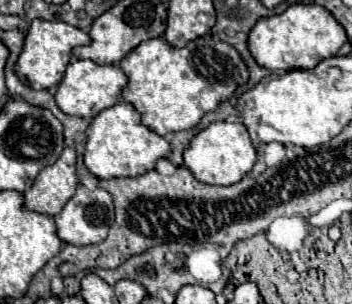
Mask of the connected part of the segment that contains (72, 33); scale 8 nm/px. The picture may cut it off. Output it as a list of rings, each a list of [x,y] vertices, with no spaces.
[[[33,20],[27,38],[25,38],[25,46],[23,52],[19,56],[17,62],[17,74],[21,78],[21,82],[31,84],[35,90],[49,90],[55,88],[61,78],[65,76],[65,68],[71,62],[71,50],[75,46],[83,46],[89,44],[91,38],[87,32],[65,24],[65,22],[49,22],[49,20]]]

